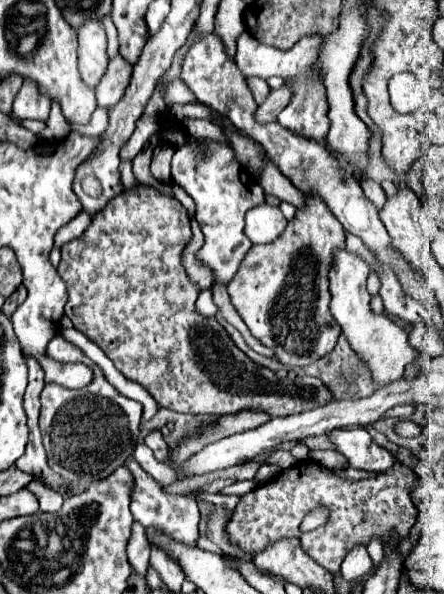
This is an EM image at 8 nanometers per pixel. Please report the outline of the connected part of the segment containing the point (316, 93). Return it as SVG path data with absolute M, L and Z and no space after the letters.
M241 34L237 42L237 58L239 58L239 70L245 76L257 76L257 78L247 78L247 84L253 90L253 96L257 102L263 102L267 98L267 84L261 78L271 78L271 76L281 76L291 87L293 96L291 102L286 106L277 122L305 138L311 138L315 142L323 144L323 138L329 132L329 118L327 118L327 92L323 86L323 74L315 68L319 62L319 54L323 46L323 34L309 34L303 36L291 50L277 50L267 44L257 42L251 34Z

